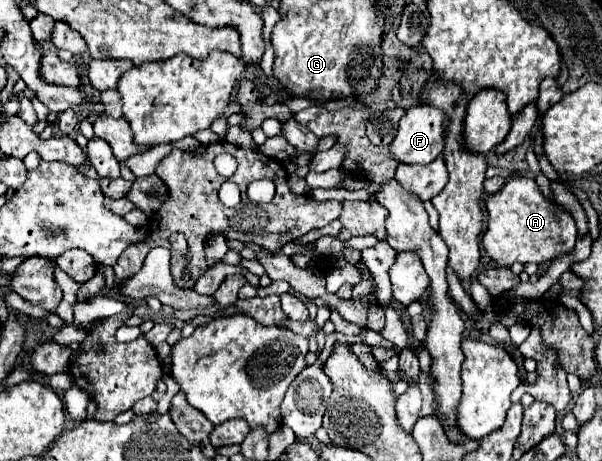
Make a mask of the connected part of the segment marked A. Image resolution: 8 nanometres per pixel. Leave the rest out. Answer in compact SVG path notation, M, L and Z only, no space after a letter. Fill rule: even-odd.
M515 176L511 180L507 180L507 184L495 192L489 194L485 198L485 208L487 208L487 230L483 232L481 244L485 254L497 262L497 266L511 266L513 262L535 262L535 264L543 264L543 262L551 262L557 256L567 254L569 250L573 250L575 246L575 224L559 224L557 220L563 216L563 210L559 210L557 204L551 204L549 200L545 200L535 184L535 180L525 178L525 176ZM565 230L571 230L571 236L565 236Z

